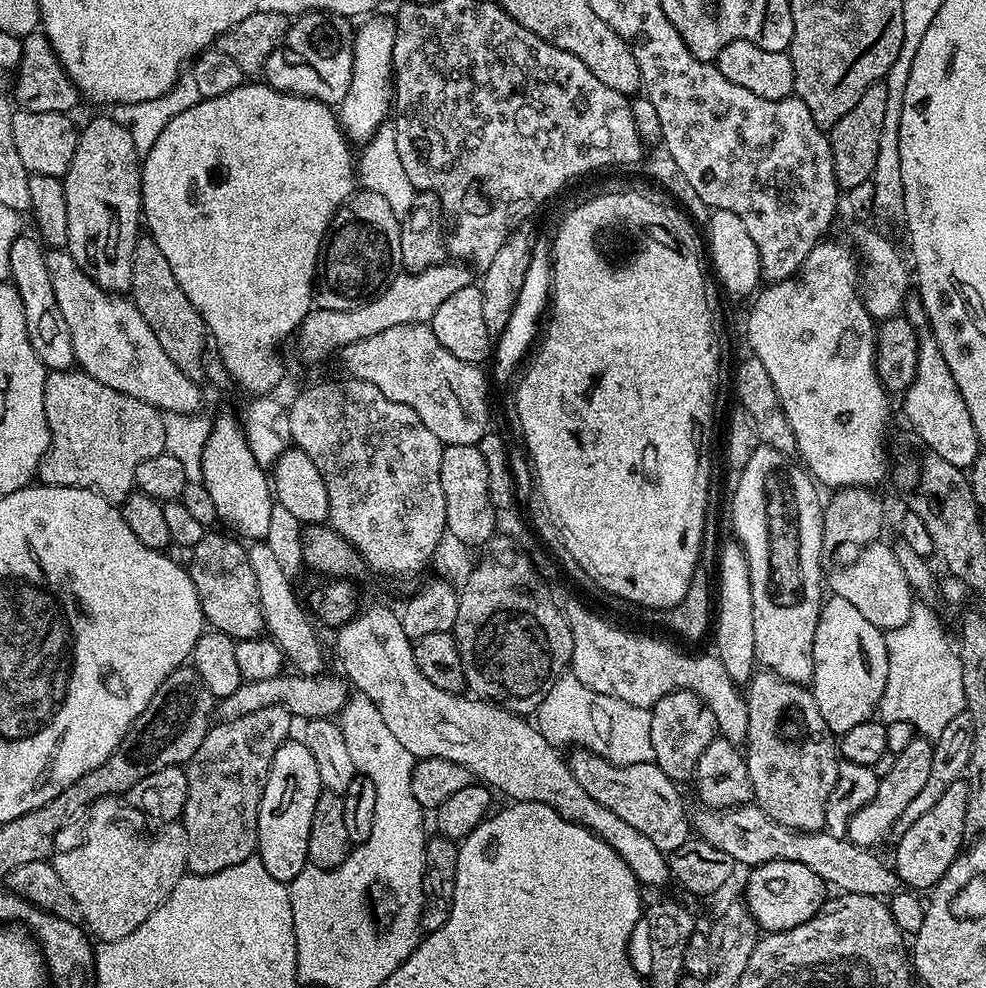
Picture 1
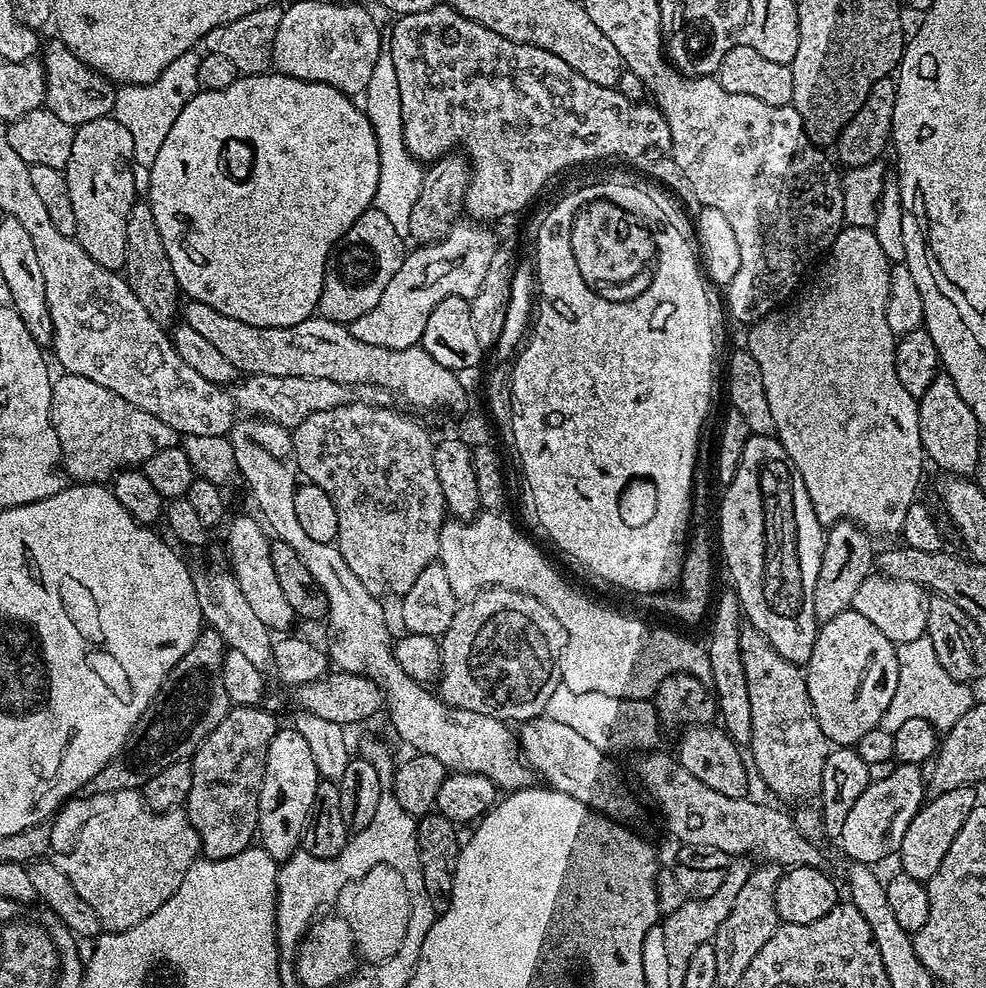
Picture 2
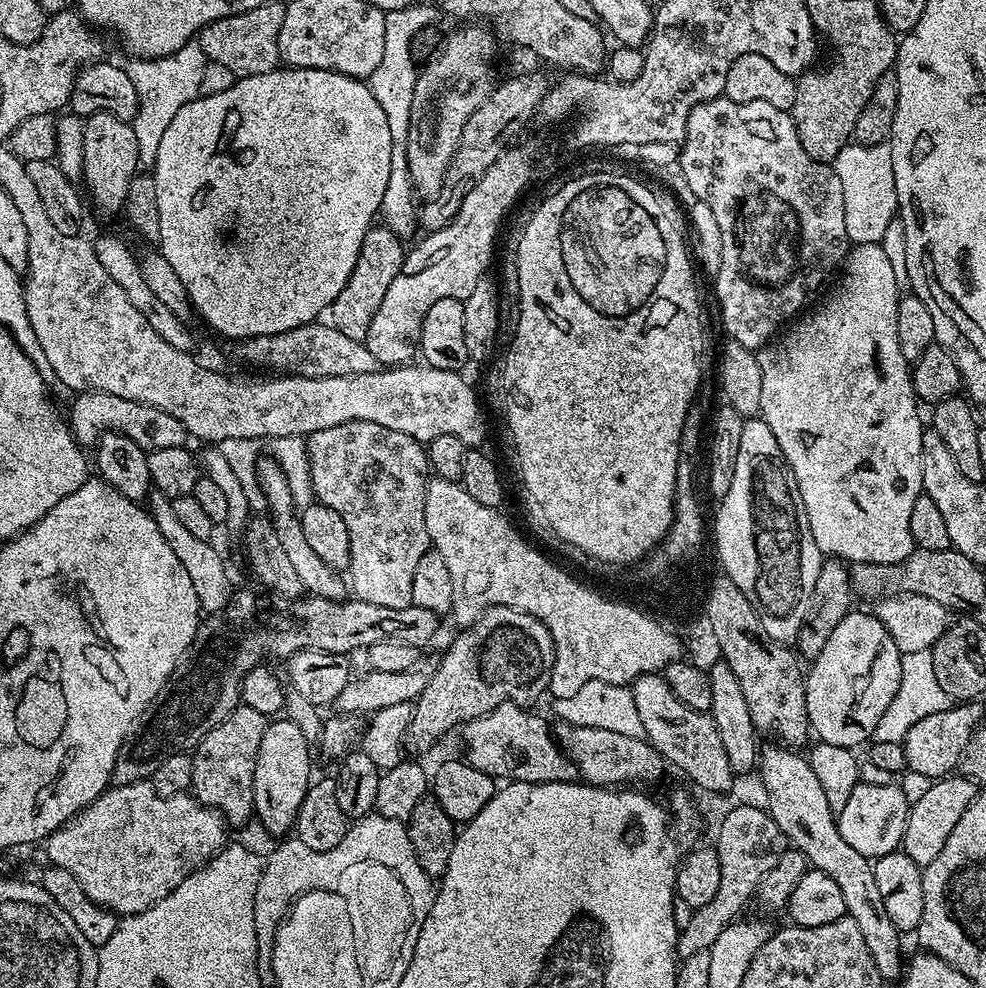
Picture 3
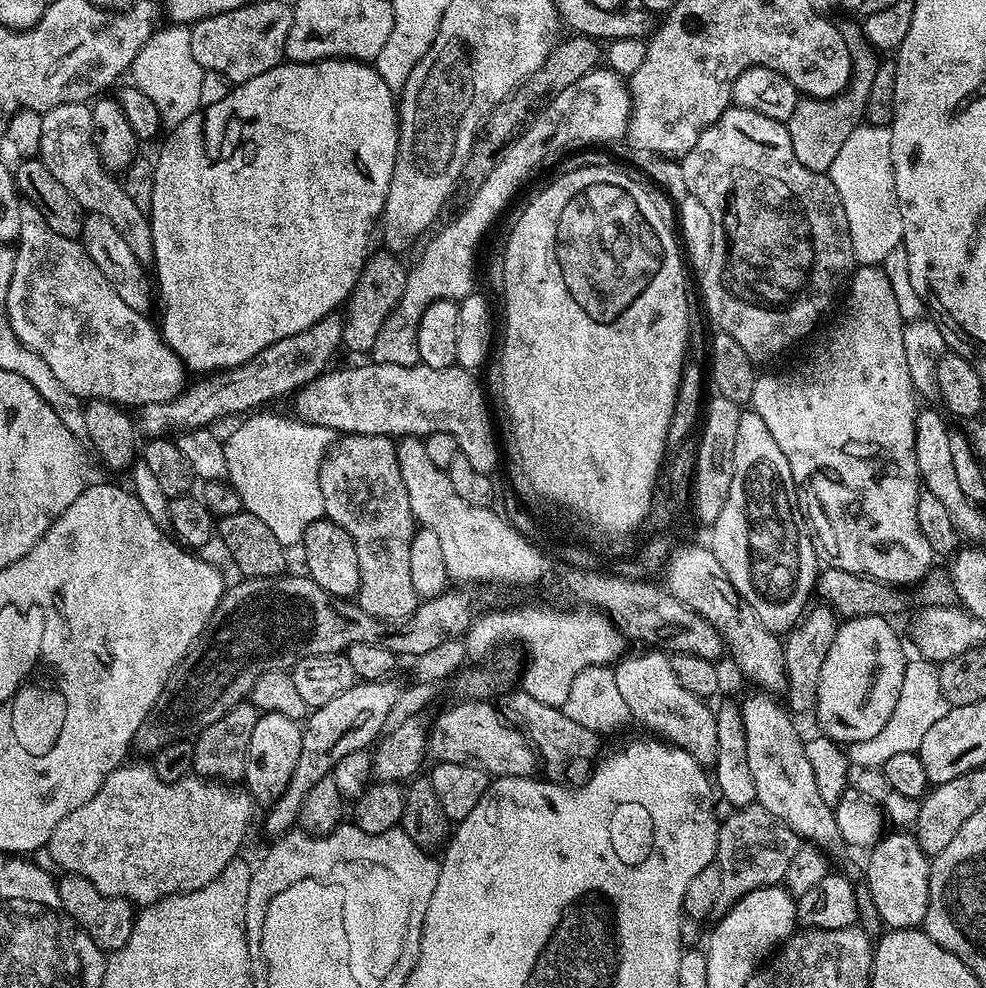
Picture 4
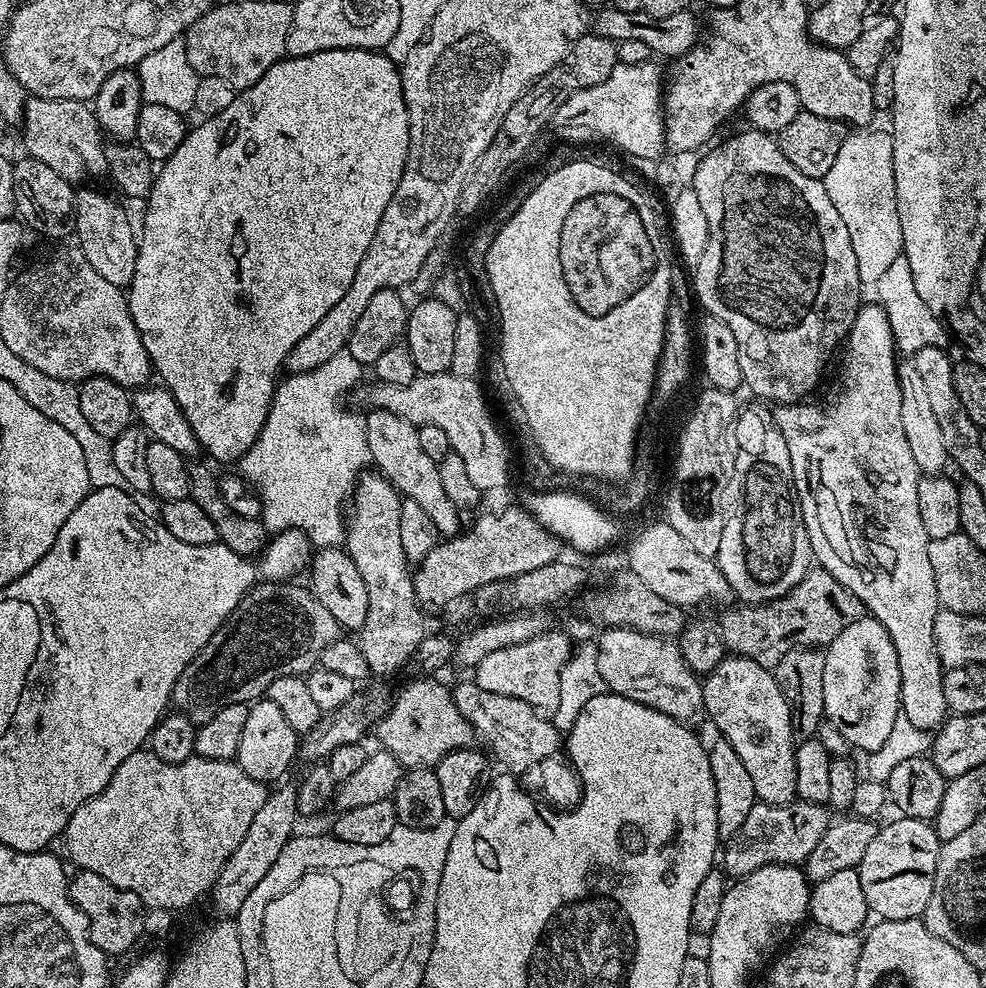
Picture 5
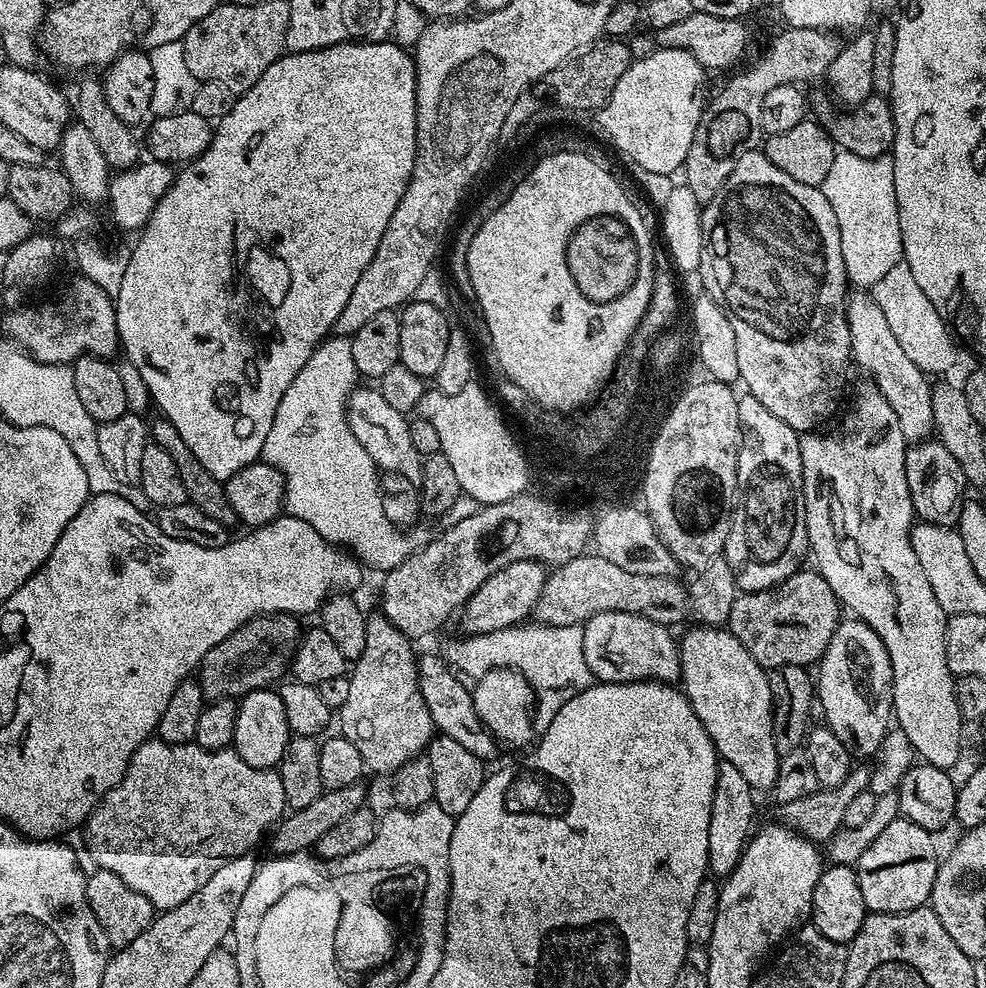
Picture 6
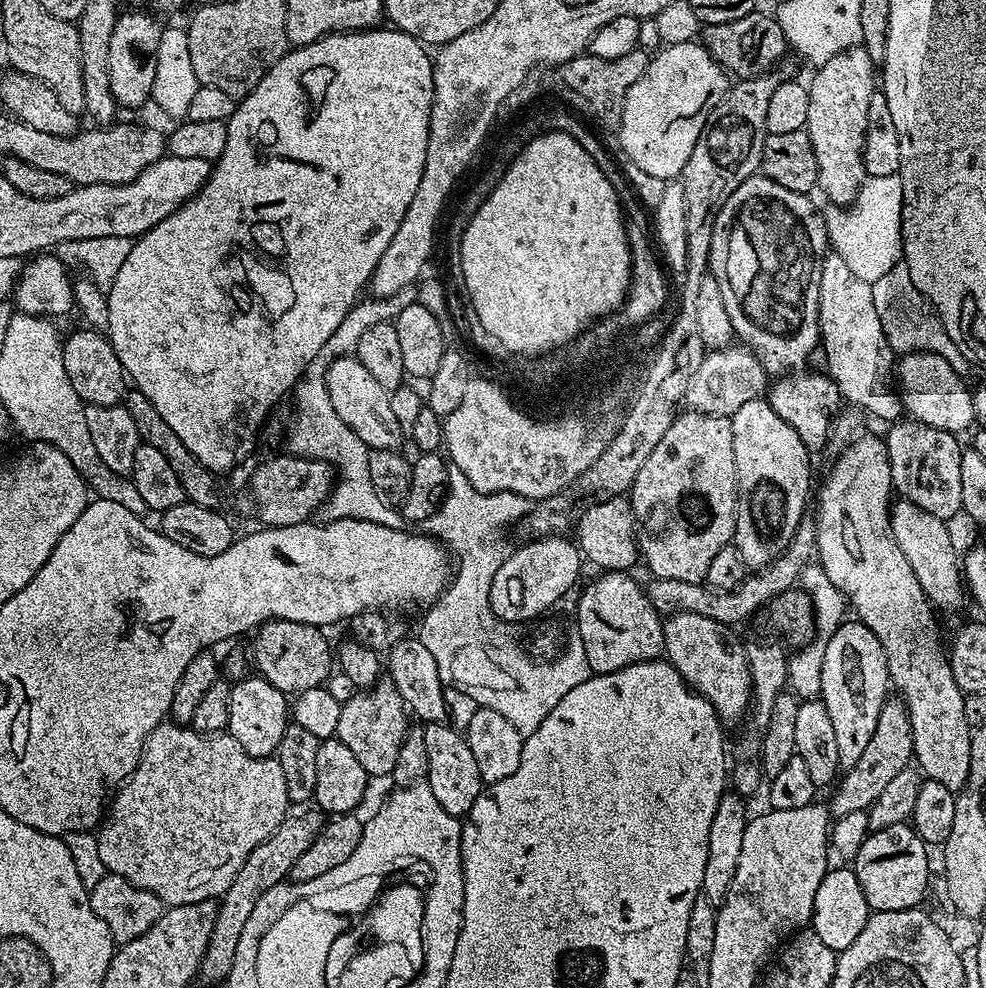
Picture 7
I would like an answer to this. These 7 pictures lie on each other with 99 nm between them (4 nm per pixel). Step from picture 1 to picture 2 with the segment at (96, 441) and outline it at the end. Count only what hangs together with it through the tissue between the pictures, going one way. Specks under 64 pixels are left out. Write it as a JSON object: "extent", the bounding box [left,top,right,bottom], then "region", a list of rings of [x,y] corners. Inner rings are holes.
{"extent":[52,374,178,484],"region":[[[60,374],[52,385],[52,428],[58,434],[63,471],[77,484],[104,484],[117,472],[143,465],[160,448],[175,448],[178,433],[166,422],[118,398],[90,378]]]}

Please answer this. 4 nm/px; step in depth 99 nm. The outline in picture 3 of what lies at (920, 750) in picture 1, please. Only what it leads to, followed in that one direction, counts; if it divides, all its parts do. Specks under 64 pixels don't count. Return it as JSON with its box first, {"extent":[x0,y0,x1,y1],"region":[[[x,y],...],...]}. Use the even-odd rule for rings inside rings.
{"extent":[836,782,910,858],"region":[[[896,782],[886,786],[856,784],[846,806],[842,806],[836,825],[842,838],[846,838],[846,843],[854,846],[858,854],[875,858],[895,852],[901,847],[910,807],[910,796],[907,796],[898,784]]]}

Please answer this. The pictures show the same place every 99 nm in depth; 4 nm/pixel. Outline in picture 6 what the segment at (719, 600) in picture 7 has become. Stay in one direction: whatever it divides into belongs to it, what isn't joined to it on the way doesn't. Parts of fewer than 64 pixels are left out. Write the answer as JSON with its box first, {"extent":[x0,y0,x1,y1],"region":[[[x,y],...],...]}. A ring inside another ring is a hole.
{"extent":[534,554,689,628],"region":[[[585,554],[566,562],[560,567],[553,567],[542,588],[540,600],[536,604],[534,620],[537,625],[557,628],[558,626],[583,625],[594,614],[603,612],[636,612],[639,616],[650,618],[650,622],[658,622],[665,626],[680,624],[689,619],[688,590],[679,584],[676,576],[655,576],[654,574],[630,574],[630,570],[622,570],[622,566],[614,566],[614,562],[606,562],[606,558],[595,554]]]}

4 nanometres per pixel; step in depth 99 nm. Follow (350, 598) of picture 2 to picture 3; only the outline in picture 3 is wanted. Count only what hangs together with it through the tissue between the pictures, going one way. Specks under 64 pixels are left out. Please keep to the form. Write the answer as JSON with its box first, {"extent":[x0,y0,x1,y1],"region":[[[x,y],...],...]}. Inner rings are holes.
{"extent":[256,458,350,600],"region":[[[275,458],[267,459],[257,459],[256,477],[258,478],[258,486],[264,495],[266,512],[272,521],[278,542],[282,542],[282,550],[286,550],[287,556],[290,557],[290,566],[294,566],[294,574],[298,574],[302,586],[311,595],[330,598],[331,600],[345,599],[350,592],[345,577],[337,569],[326,566],[326,562],[322,562],[322,558],[318,558],[318,554],[314,554],[314,550],[310,550],[310,546],[306,546],[306,534],[302,534],[298,505],[292,496],[290,482],[286,478],[280,463]]]}

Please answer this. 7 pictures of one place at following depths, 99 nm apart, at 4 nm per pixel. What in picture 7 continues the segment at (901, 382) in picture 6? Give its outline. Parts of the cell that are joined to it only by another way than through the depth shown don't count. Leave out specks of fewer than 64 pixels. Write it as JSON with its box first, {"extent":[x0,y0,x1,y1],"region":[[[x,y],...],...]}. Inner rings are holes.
{"extent":[818,250,902,422],"region":[[[833,250],[825,255],[822,266],[818,286],[818,322],[819,347],[822,352],[824,348],[823,367],[838,386],[841,397],[852,403],[849,405],[859,406],[869,417],[877,416],[887,422],[901,419],[902,405],[894,387],[894,353],[890,342],[886,342],[886,334],[882,334],[872,286],[859,279]]]}

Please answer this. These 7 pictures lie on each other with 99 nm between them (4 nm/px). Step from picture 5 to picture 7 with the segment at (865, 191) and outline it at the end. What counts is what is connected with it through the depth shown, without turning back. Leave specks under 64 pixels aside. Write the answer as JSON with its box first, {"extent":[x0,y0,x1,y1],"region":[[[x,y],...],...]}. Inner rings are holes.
{"extent":[823,174,904,284],"region":[[[898,174],[885,177],[865,177],[858,194],[850,205],[827,205],[823,209],[824,224],[831,249],[839,254],[859,279],[872,284],[903,259],[901,214],[904,199]]]}

